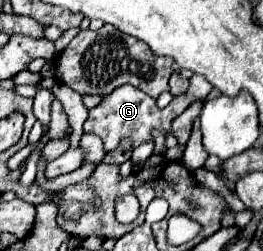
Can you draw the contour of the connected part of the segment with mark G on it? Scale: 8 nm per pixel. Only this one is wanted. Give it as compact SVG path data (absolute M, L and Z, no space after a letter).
M193 76L191 84L187 88L187 92L173 96L173 100L169 102L169 106L159 108L157 102L147 96L145 92L137 90L135 86L119 86L117 90L113 90L113 94L107 94L101 98L101 102L89 110L89 118L83 124L83 134L93 134L97 138L103 140L103 150L111 152L115 150L123 140L131 140L133 148L137 148L141 142L149 142L153 140L153 132L159 130L161 134L169 134L171 132L171 122L175 120L175 116L179 116L191 102L195 100L205 100L205 96L211 92L213 86L209 86L209 82L205 82L205 78L201 76Z

